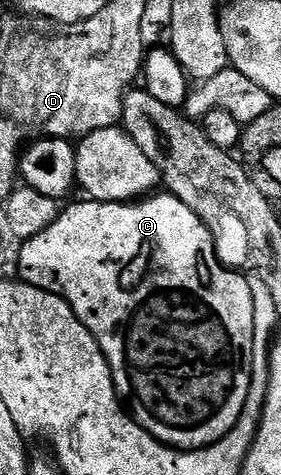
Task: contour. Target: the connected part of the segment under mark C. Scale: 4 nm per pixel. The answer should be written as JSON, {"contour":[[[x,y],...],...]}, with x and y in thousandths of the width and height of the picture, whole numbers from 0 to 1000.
{"contour":[[[559,404],[466,425],[299,423],[274,425],[263,434],[235,432],[196,472],[181,472],[181,480],[139,488],[139,497],[110,505],[71,512],[75,528],[60,535],[60,560],[75,566],[71,592],[228,627],[274,672],[317,693],[324,707],[338,707],[402,785],[420,832],[452,842],[470,878],[544,922],[562,922],[623,947],[719,947],[726,939],[794,926],[794,918],[808,918],[808,909],[822,909],[822,901],[836,901],[861,886],[858,869],[886,846],[886,819],[900,813],[907,764],[897,758],[897,684],[907,661],[875,579],[790,560],[758,520],[751,488],[719,472],[708,455],[694,455],[694,446],[680,446],[680,438],[665,438],[665,429],[637,423],[619,408]]]}

